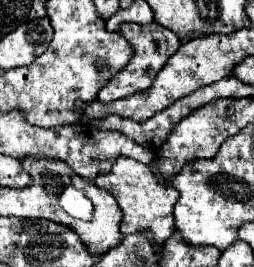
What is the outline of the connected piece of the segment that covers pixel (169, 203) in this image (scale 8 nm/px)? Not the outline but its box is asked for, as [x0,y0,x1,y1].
[94,156,178,244]

